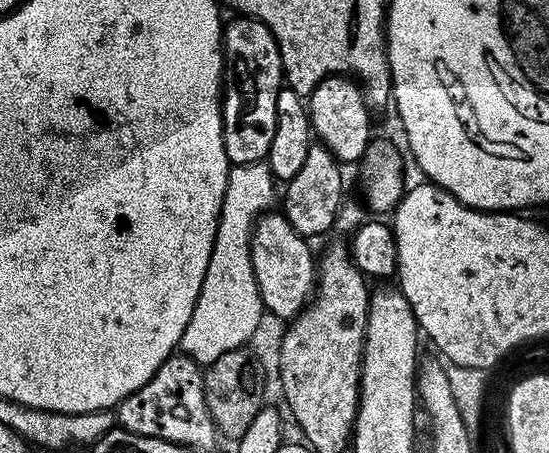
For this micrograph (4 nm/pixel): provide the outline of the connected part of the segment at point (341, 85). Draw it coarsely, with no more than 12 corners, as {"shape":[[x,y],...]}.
{"shape":[[349,75],[308,94],[313,136],[339,163],[361,162],[372,110]]}

